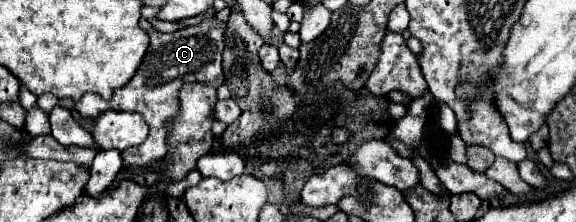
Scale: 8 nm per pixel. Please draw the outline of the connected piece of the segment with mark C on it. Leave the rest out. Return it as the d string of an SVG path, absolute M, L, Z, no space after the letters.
M213 17L209 21L203 21L201 25L185 27L181 31L175 31L175 33L169 33L169 35L159 33L145 19L139 21L139 27L149 35L149 49L147 49L143 63L139 65L137 73L133 75L133 79L127 85L115 89L109 103L105 99L97 97L95 93L85 93L85 97L81 97L81 101L75 103L75 109L83 117L89 117L89 119L99 117L107 109L137 111L139 115L143 115L147 125L149 125L149 137L143 145L125 149L125 163L145 167L151 161L167 155L167 137L169 137L167 127L179 115L181 83L203 83L203 85L209 85L209 87L215 87L215 89L219 85L223 85L221 55L223 55L225 25L219 19Z

